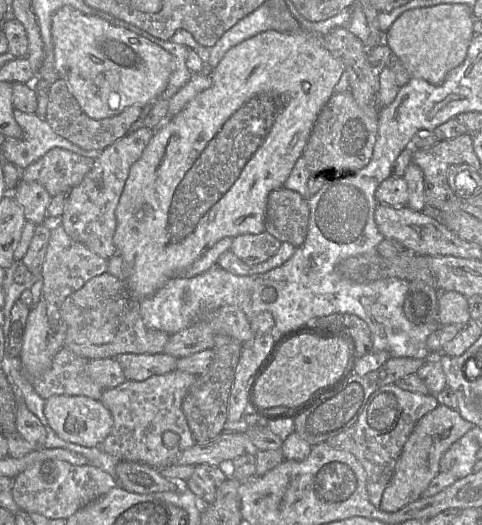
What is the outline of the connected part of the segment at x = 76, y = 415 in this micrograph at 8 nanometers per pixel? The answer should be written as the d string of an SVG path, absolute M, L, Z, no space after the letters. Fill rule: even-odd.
M53 396L46 400L44 414L59 438L87 448L100 447L113 427L111 412L100 400L86 396Z

